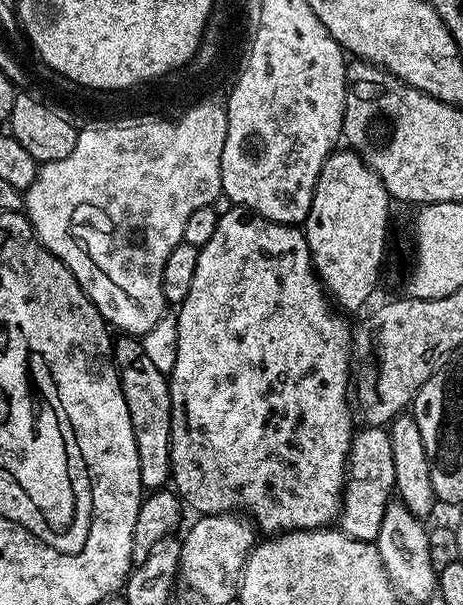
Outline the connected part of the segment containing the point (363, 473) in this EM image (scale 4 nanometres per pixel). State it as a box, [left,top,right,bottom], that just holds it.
[337,426,396,542]

